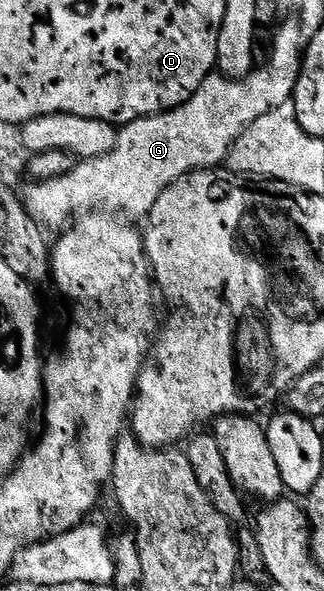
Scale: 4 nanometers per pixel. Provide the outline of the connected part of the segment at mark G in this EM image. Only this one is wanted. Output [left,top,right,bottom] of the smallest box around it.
[21,22,305,229]

